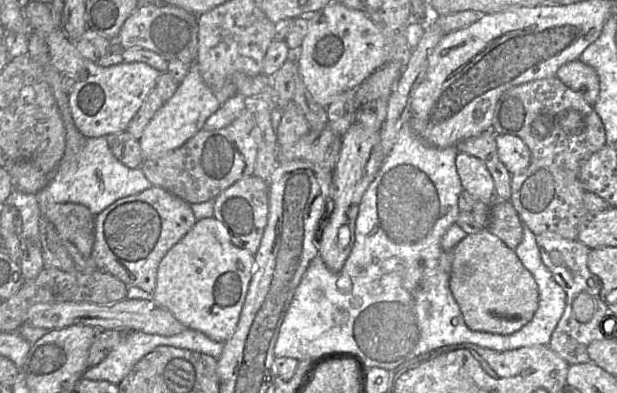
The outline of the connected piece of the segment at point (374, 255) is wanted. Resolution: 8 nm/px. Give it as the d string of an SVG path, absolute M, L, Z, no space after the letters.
M409 120L405 121L402 124L392 150L387 155L375 179L368 186L366 192L362 197L358 217L355 224L355 243L350 255L348 256L346 262L339 272L333 272L329 270L325 266L319 254L310 261L299 285L295 289L289 308L280 326L278 338L274 346L275 357L286 357L294 358L296 360L309 361L329 351L348 350L357 353L363 359L365 364L369 366L369 368L380 367L391 371L414 357L448 345L469 343L496 351L508 351L534 345L548 345L550 343L552 333L565 310L566 293L563 288L555 281L551 271L543 263L536 242L536 235L527 226L523 226L523 238L520 244L514 250L525 268L533 275L538 286L539 306L533 318L521 329L511 334L496 334L474 331L471 330L464 321L460 307L453 297L450 289L450 274L448 272L445 272L440 265L440 256L443 252L441 240L447 229L452 224L457 222L457 218L460 213L458 199L460 193L463 191L463 187L455 164L457 153L458 152L456 148L453 146L447 148L438 148L426 143L414 131Z

